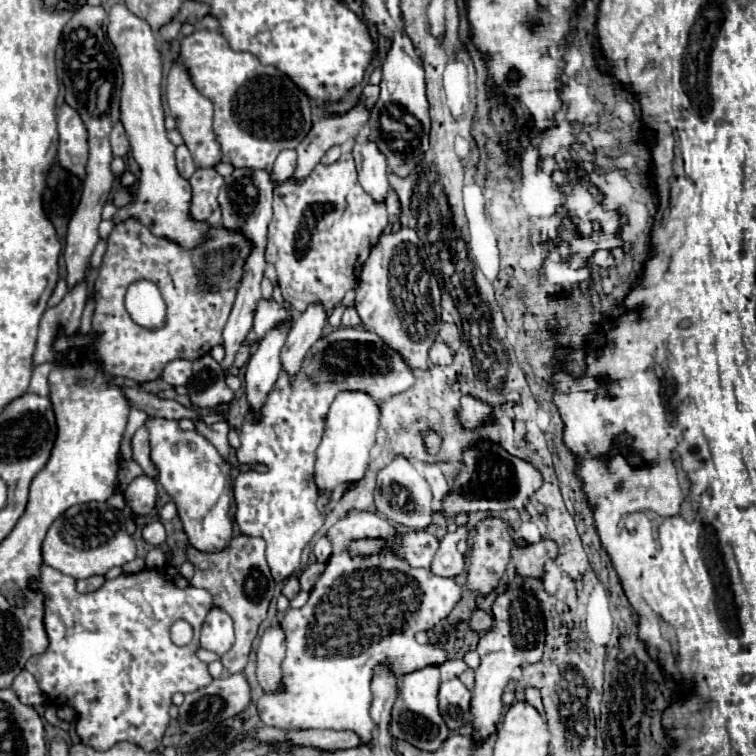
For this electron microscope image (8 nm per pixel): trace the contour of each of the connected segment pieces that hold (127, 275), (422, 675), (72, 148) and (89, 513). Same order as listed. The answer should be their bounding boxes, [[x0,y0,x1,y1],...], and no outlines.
[[92,218,248,382],[390,666,450,752],[56,104,88,180],[42,502,136,578]]

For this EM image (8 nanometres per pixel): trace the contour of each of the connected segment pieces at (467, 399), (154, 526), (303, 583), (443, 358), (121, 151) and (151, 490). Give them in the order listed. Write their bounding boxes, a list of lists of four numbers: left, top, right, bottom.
[[458,394,494,430],[142,522,166,546],[300,562,324,592],[430,340,452,364],[110,122,130,156],[124,474,158,516]]

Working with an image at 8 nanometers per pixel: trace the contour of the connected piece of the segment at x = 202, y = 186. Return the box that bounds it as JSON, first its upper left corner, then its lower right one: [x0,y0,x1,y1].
[192,168,224,220]

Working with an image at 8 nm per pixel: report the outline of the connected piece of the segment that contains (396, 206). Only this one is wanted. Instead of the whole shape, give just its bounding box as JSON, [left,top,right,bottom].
[386,190,400,222]

